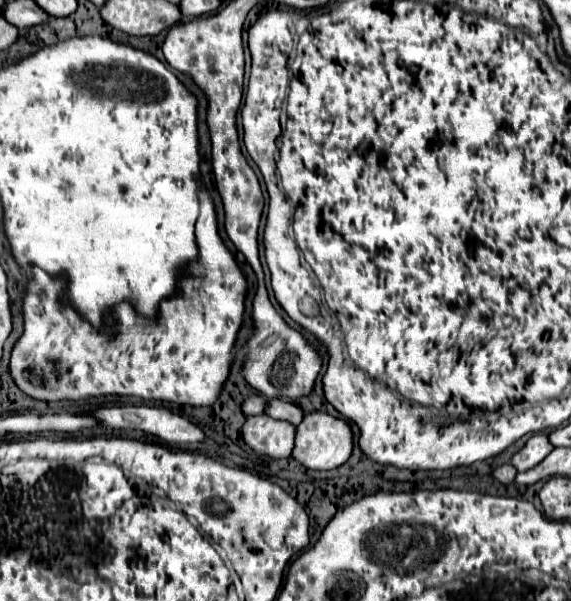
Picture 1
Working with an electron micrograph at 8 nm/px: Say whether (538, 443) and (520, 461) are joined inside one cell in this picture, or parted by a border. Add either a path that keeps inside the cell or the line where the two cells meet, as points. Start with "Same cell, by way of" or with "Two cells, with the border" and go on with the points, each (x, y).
Same cell, by way of (526, 463)

